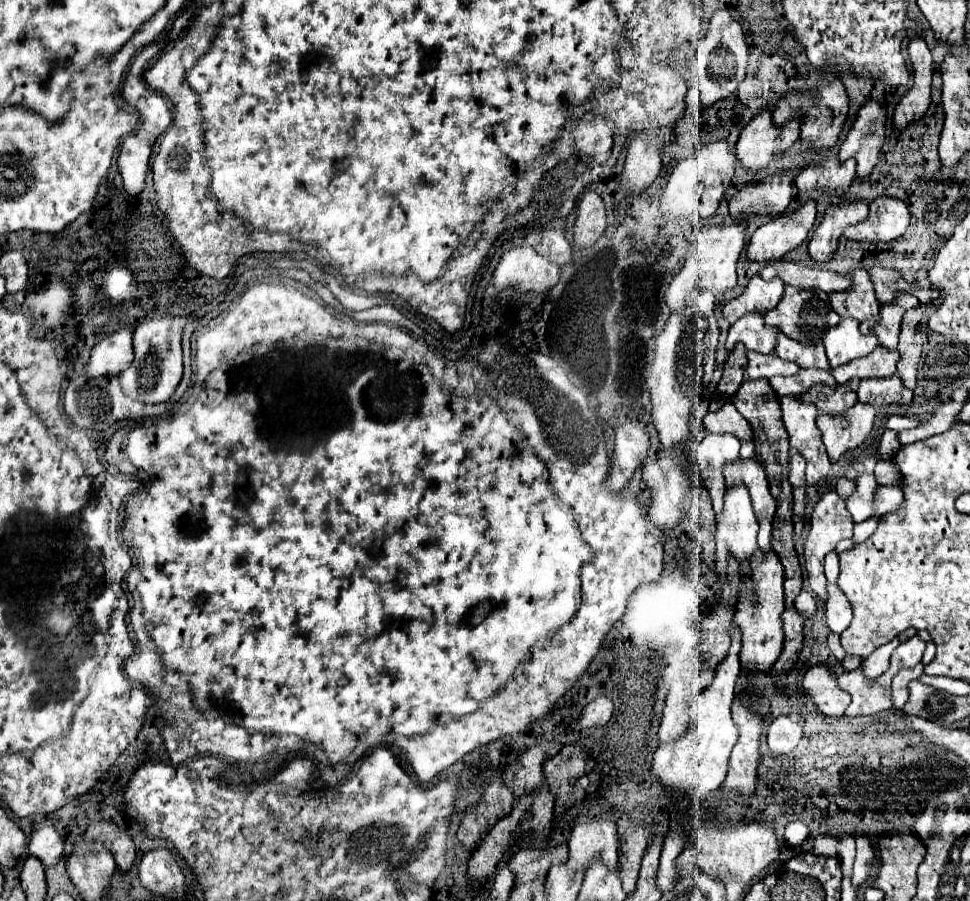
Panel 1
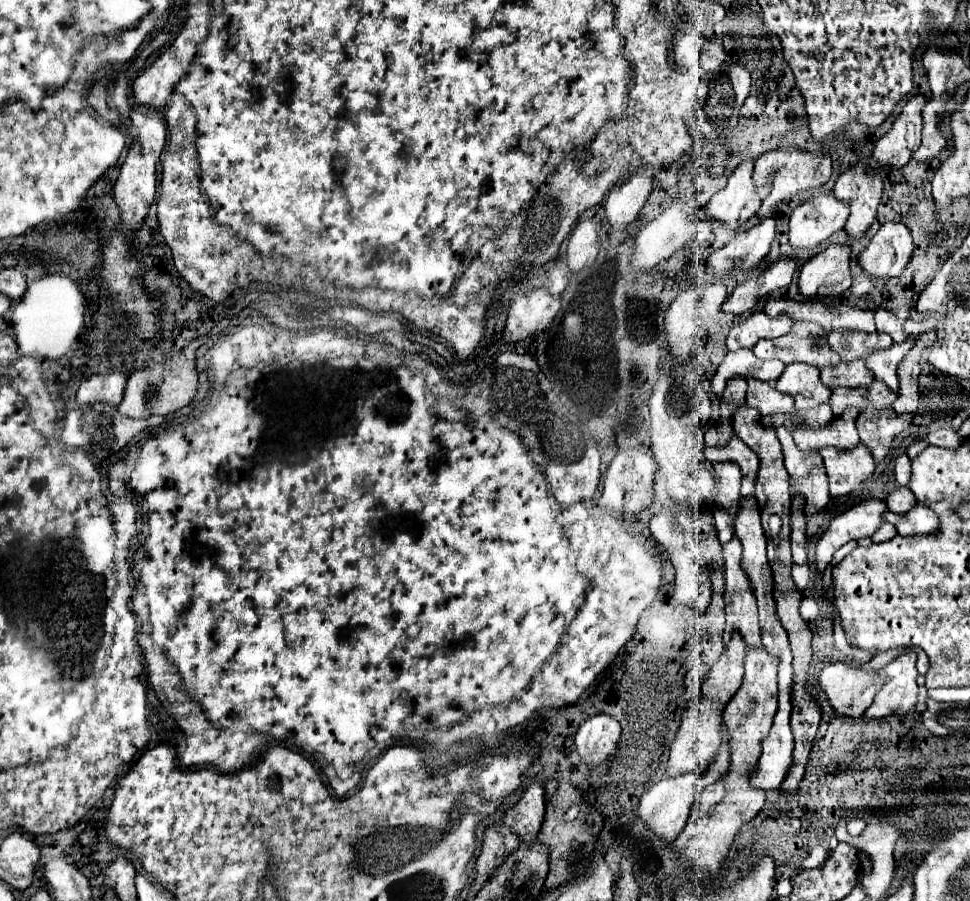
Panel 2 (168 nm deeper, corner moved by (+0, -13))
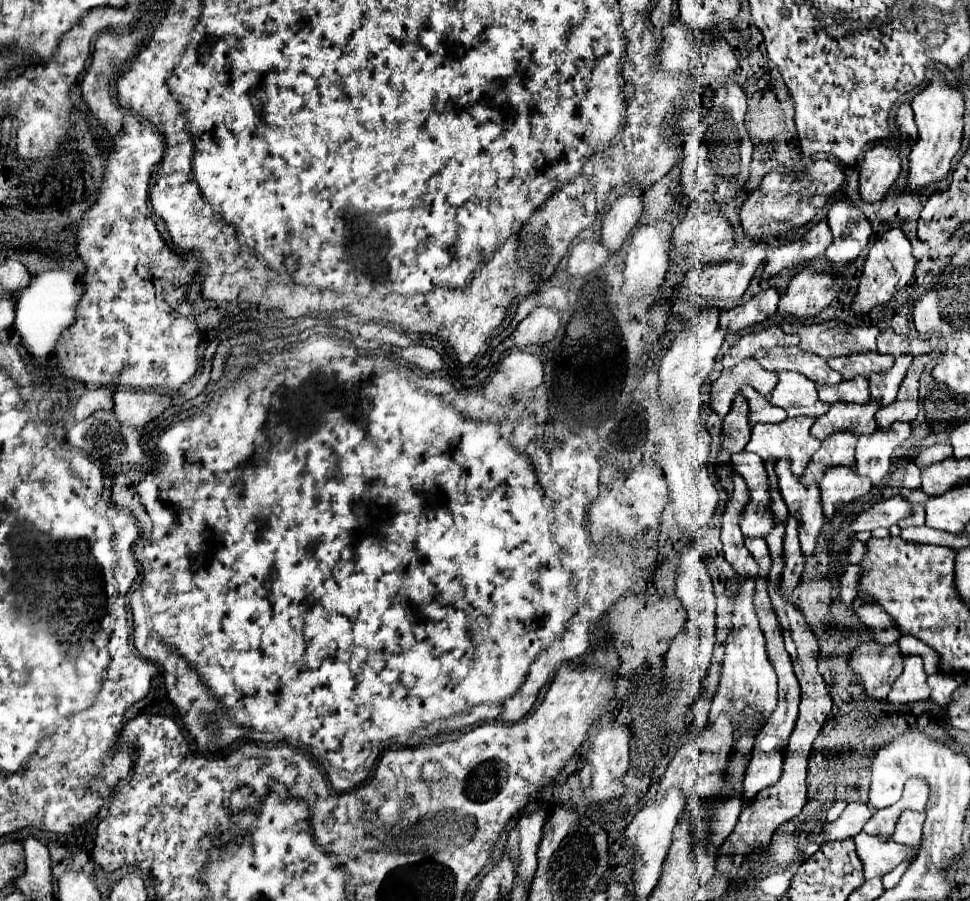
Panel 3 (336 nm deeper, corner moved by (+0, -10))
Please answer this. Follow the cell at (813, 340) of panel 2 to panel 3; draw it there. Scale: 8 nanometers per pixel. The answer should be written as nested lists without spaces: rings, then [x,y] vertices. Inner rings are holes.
[[[801,347],[757,349],[755,359],[769,371],[799,371],[815,383],[835,385],[843,379],[841,373],[833,371],[823,357],[811,351],[803,351]]]

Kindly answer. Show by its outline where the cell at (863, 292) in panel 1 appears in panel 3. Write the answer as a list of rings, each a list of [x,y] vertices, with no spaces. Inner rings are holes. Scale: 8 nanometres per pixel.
[[[867,351],[867,353],[853,353],[847,357],[829,357],[827,363],[831,369],[839,371],[843,379],[851,379],[855,375],[869,377],[875,371],[885,371],[893,365],[893,355],[883,355],[879,351]]]

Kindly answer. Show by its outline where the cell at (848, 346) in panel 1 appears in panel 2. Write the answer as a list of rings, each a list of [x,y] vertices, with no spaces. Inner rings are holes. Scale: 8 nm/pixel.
[[[855,360],[849,364],[839,364],[837,368],[823,368],[821,370],[821,382],[829,388],[835,390],[839,386],[843,388],[867,388],[871,384],[873,376],[867,370],[863,360]]]

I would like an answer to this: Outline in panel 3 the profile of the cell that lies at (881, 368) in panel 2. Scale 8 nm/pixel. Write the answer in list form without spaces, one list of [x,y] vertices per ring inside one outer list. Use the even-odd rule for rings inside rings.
[[[879,371],[879,373],[871,373],[869,377],[869,389],[871,389],[871,397],[879,397],[883,405],[889,405],[895,401],[897,397],[897,389],[903,381],[903,375],[891,375],[891,371]]]

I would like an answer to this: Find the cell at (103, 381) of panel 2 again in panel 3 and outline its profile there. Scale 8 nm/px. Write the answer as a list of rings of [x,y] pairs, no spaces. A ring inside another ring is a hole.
[[[89,389],[83,393],[75,405],[75,417],[83,419],[93,411],[111,411],[113,409],[113,391],[111,389]]]

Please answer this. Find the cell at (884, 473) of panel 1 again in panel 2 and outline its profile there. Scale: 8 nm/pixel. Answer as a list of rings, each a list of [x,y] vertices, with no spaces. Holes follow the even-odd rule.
[[[897,488],[893,492],[889,492],[889,496],[885,498],[885,504],[891,512],[909,512],[915,506],[915,494],[909,488]]]

